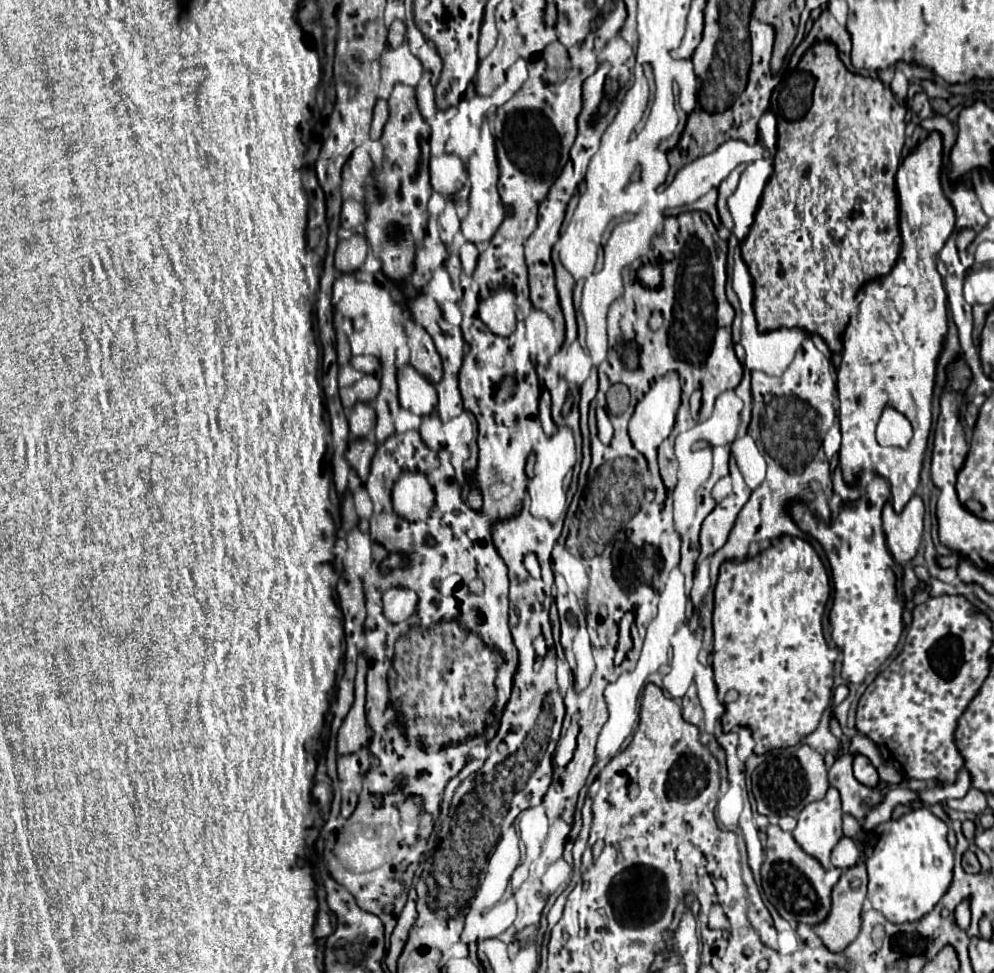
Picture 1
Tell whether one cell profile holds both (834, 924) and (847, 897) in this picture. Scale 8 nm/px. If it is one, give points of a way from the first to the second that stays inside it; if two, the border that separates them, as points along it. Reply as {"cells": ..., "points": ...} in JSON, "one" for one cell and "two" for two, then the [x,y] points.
{"cells":"one","points":[[839,911]]}

